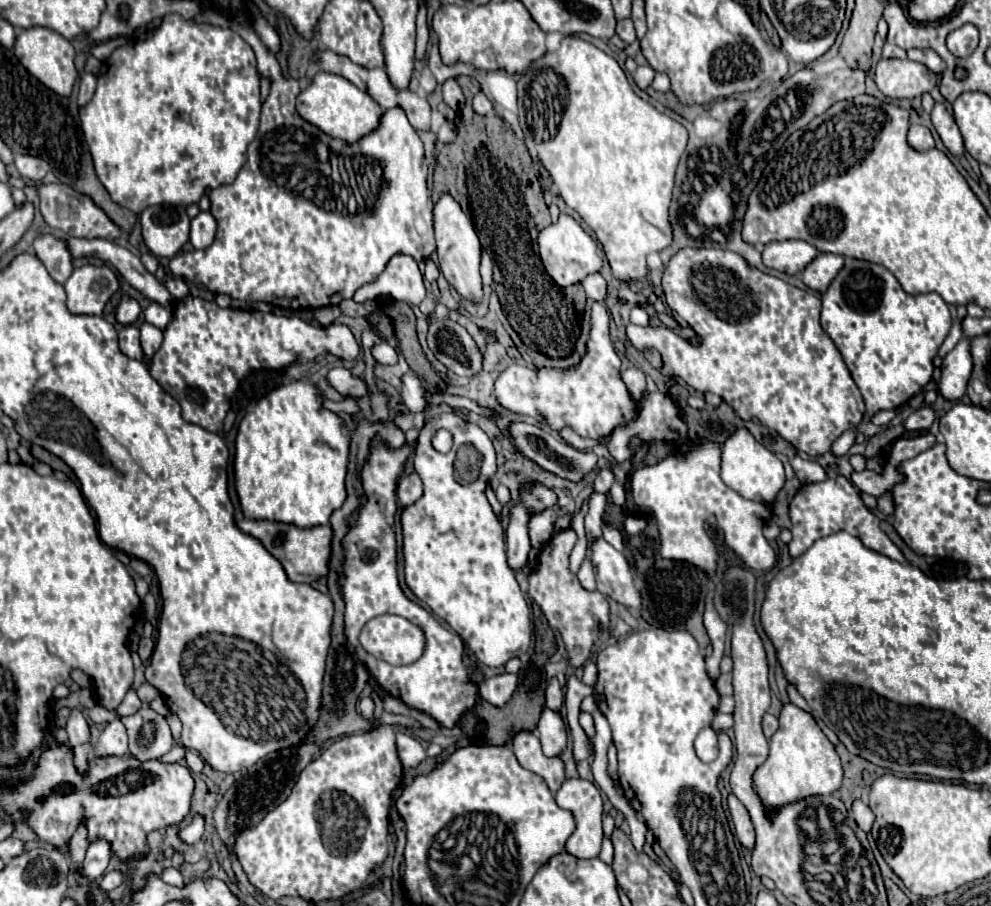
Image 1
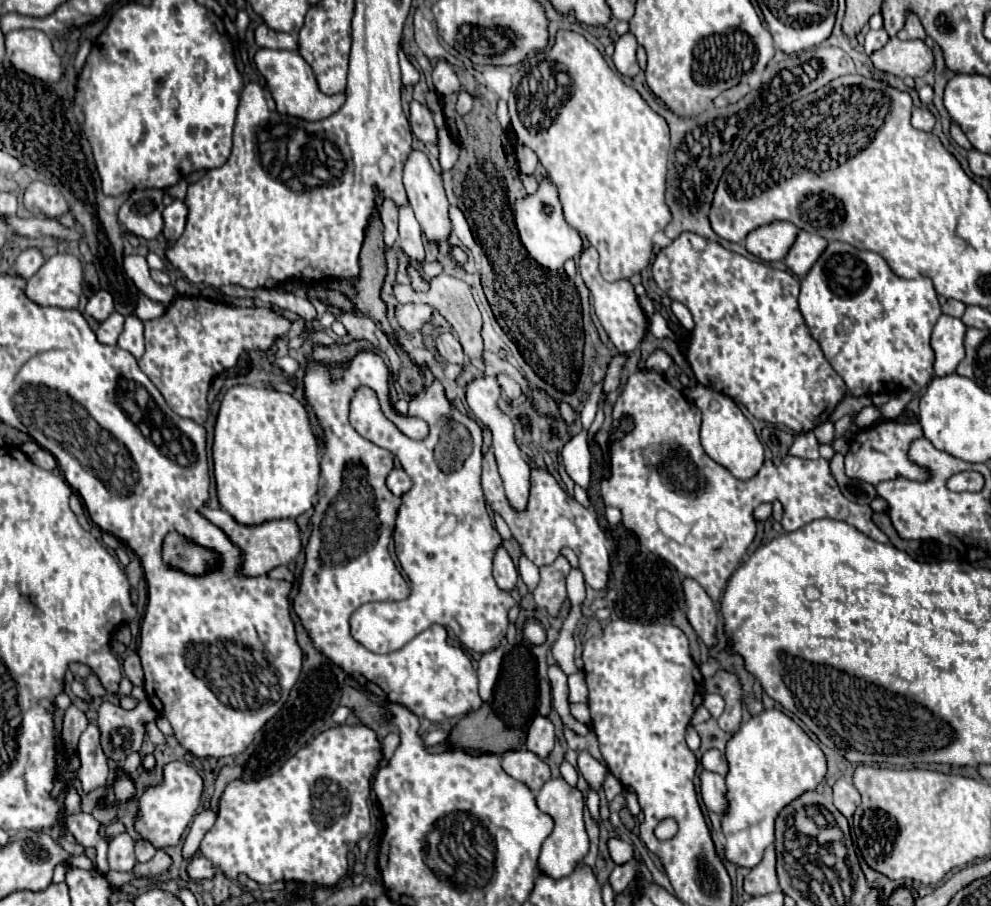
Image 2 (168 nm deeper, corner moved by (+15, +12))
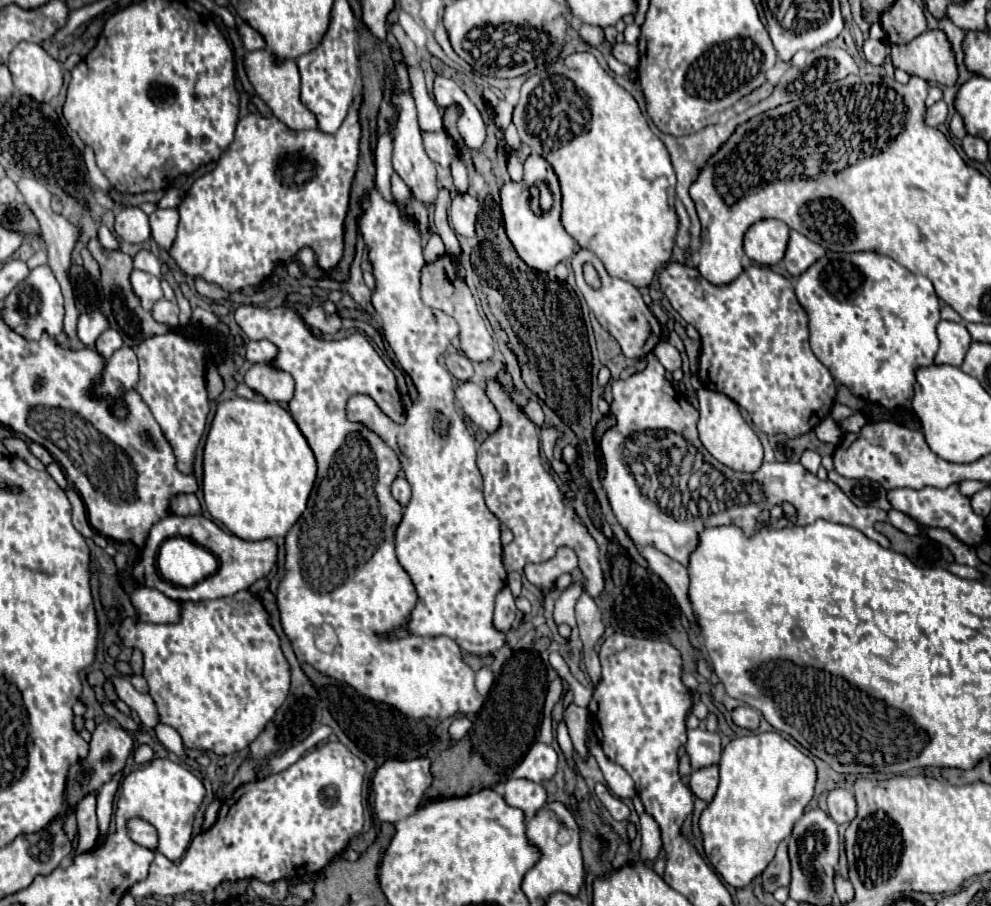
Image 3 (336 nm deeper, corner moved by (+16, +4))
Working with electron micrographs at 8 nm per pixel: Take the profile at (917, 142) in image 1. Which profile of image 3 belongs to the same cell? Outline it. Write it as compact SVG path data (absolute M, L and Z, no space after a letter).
M940 100L940 102L936 102L936 104L932 104L928 108L928 112L926 112L926 124L928 126L938 126L938 124L942 124L946 120L946 116L948 116L948 106L946 106L944 100Z

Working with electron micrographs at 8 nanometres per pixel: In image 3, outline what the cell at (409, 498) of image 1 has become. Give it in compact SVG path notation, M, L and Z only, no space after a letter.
M396 478L392 484L392 496L400 502L400 506L406 506L410 502L410 484L406 482L406 478Z

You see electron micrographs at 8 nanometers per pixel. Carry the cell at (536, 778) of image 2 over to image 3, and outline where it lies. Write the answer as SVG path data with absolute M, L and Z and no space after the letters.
M510 778L508 782L504 782L504 794L502 794L504 802L508 802L508 806L518 808L524 812L524 818L534 818L536 812L546 804L546 790L542 788L542 784L524 780L524 778Z

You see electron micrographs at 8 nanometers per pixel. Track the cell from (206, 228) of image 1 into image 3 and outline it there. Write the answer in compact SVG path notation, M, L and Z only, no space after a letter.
M168 208L168 210L154 210L150 214L150 228L152 228L152 238L158 242L160 248L168 250L174 242L176 236L176 226L178 226L178 210Z

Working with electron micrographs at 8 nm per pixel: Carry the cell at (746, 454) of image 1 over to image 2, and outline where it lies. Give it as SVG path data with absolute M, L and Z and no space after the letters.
M697 384L693 388L685 388L683 394L689 396L703 414L700 442L705 454L709 458L713 458L717 464L725 466L735 478L741 478L741 480L753 478L757 474L757 470L763 466L763 444L755 436L751 422L743 416L743 412L737 408L737 404L731 398L727 398L711 388L705 388L701 384Z

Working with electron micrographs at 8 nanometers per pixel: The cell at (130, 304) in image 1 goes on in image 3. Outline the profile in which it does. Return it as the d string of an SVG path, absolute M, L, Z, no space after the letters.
M88 312L88 314L80 314L78 318L78 338L84 346L94 348L96 338L108 328L108 320L102 312Z

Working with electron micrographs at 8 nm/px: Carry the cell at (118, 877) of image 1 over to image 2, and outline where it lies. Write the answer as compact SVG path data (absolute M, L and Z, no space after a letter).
M127 832L115 836L109 842L109 852L107 852L109 870L115 870L115 872L131 872L133 870L133 866L137 862L133 844L135 844L135 840Z

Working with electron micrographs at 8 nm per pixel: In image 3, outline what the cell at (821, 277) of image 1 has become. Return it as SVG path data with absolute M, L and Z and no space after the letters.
M796 230L790 232L788 248L786 248L786 254L784 254L784 264L786 264L786 270L794 278L798 278L804 270L808 270L808 266L812 266L822 256L824 256L824 248L820 244L804 238Z

